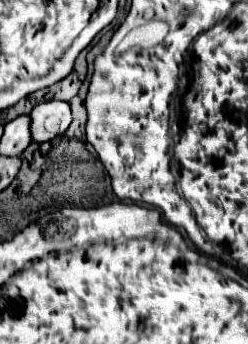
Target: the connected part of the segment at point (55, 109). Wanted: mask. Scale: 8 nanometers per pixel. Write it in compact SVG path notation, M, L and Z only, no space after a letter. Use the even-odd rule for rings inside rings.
M47 101L39 103L31 111L33 117L33 141L53 141L61 137L71 125L71 107L67 101Z

